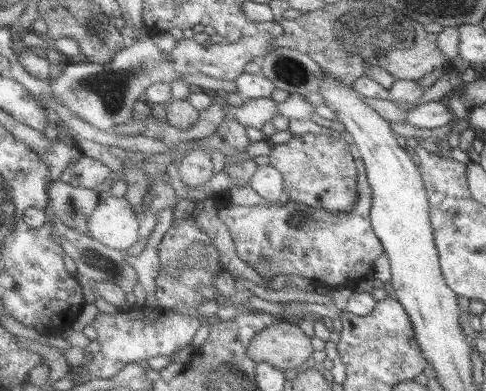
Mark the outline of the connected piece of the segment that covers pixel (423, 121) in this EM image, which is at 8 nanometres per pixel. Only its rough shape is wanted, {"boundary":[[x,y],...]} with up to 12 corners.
{"boundary":[[446,101],[407,112],[407,123],[440,128],[456,119]]}

